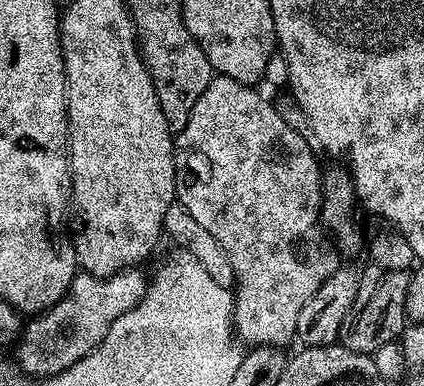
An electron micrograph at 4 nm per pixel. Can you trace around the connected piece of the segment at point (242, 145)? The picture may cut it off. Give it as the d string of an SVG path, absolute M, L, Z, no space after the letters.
M221 76L211 77L208 88L200 92L200 100L192 107L192 116L188 116L188 124L184 124L182 130L177 131L174 139L174 167L176 168L176 184L174 193L179 207L191 214L196 223L214 236L220 248L224 250L231 260L234 284L232 293L234 296L234 328L243 343L251 347L277 346L285 347L285 342L294 342L298 333L298 321L300 320L300 308L312 300L312 296L328 280L328 276L336 268L335 263L330 263L326 250L322 247L322 234L320 219L322 217L322 183L323 171L318 171L319 155L307 144L302 137L278 115L277 105L273 101L258 95L259 91L253 86L245 86L231 78Z

